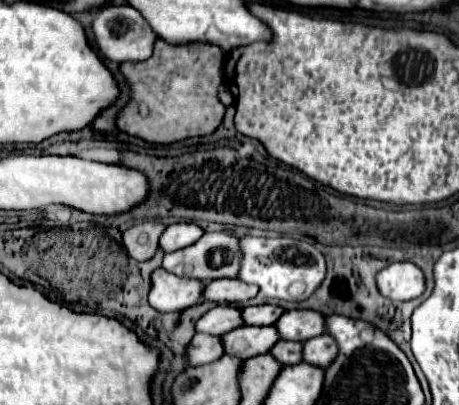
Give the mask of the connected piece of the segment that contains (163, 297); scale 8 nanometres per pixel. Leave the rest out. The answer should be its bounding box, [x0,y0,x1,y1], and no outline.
[149,268,203,312]

